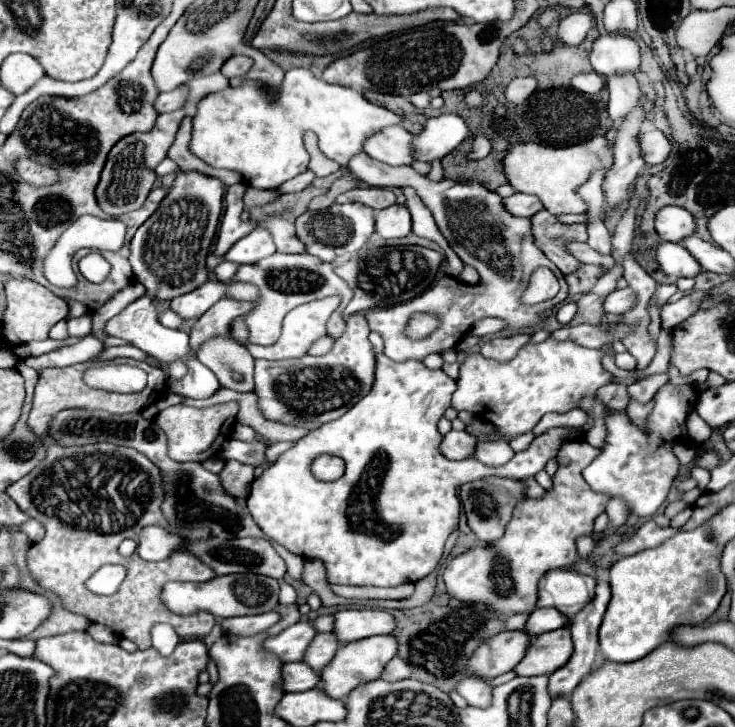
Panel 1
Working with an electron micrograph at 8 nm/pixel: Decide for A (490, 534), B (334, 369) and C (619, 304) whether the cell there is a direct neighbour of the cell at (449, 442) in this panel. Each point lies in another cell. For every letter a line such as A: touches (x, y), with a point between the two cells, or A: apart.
A: apart
B: apart
C: apart

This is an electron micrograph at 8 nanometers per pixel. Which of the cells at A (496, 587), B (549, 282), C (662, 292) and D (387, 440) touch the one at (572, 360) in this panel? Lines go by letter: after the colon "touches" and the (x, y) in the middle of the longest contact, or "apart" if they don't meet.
A: touches (589, 443)
B: apart
C: apart
D: touches (452, 392)

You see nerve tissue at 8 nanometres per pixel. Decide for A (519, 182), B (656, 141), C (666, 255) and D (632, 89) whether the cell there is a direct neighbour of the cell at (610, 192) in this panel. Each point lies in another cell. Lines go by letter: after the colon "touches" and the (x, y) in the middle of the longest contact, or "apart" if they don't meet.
A: touches (611, 161)
B: touches (639, 149)
C: apart
D: touches (618, 127)

